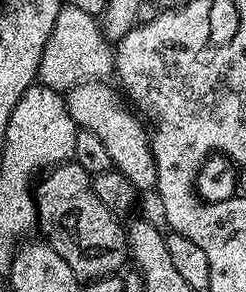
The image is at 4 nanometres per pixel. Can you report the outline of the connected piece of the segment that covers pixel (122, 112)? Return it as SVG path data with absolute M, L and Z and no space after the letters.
M103 80L84 81L80 85L75 85L66 93L68 110L77 127L90 131L98 135L98 139L102 139L113 166L119 173L126 175L126 179L130 179L136 190L151 190L156 183L156 164L149 130L145 122L130 108L129 102L115 88L113 89Z

